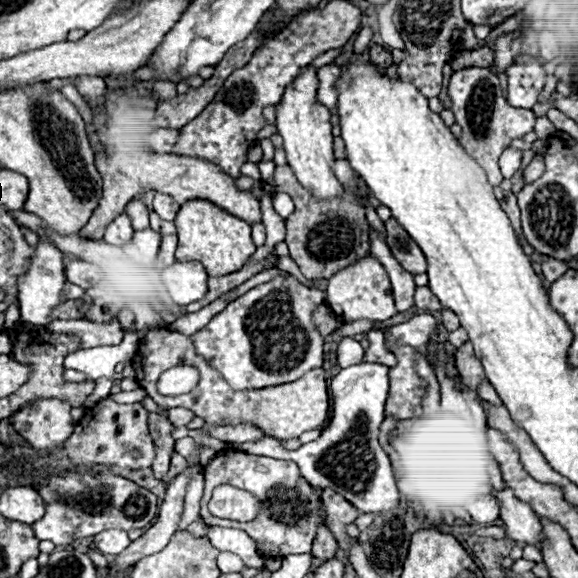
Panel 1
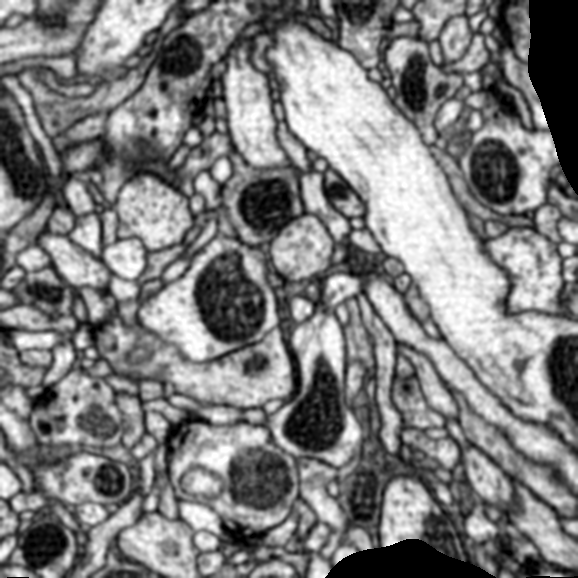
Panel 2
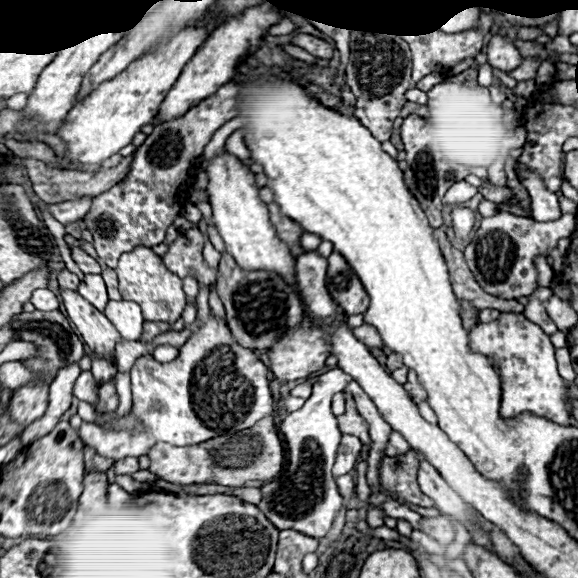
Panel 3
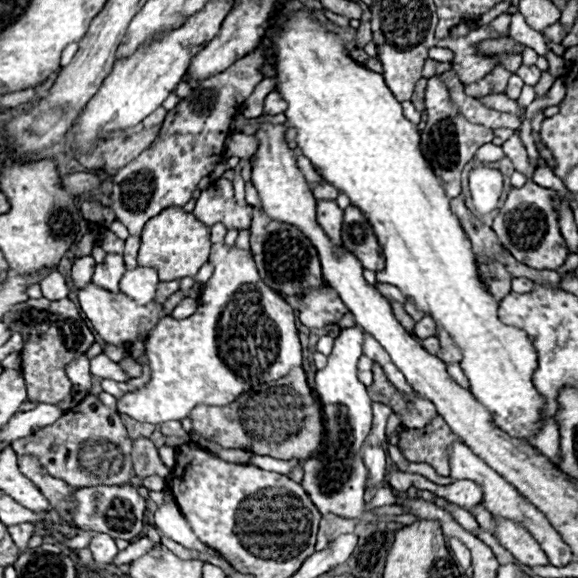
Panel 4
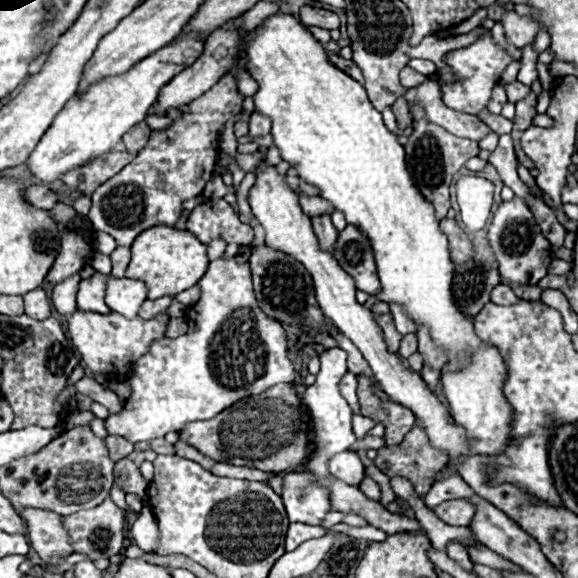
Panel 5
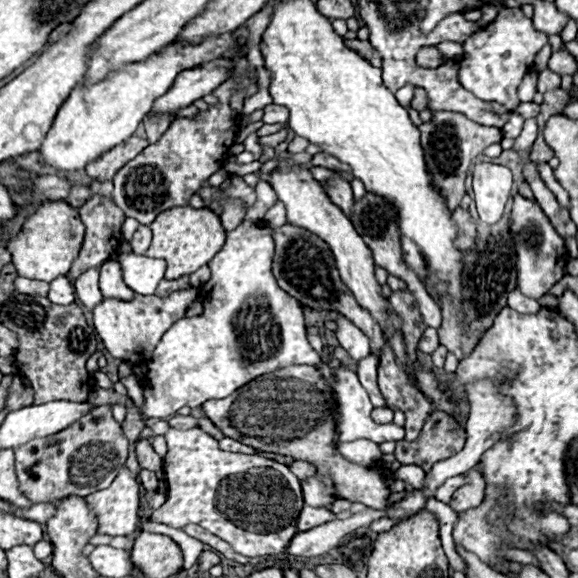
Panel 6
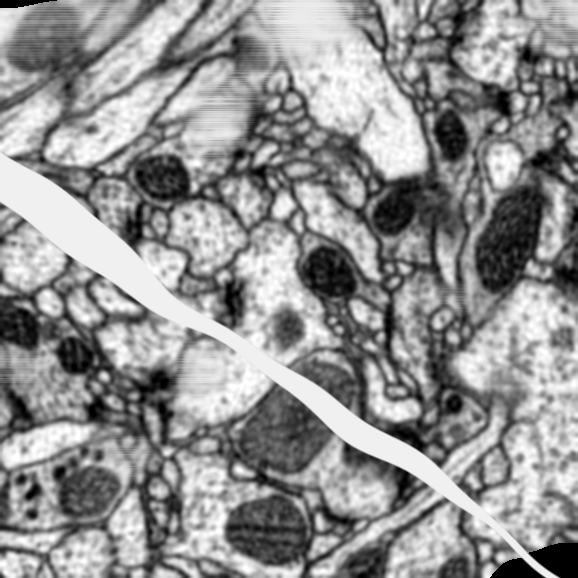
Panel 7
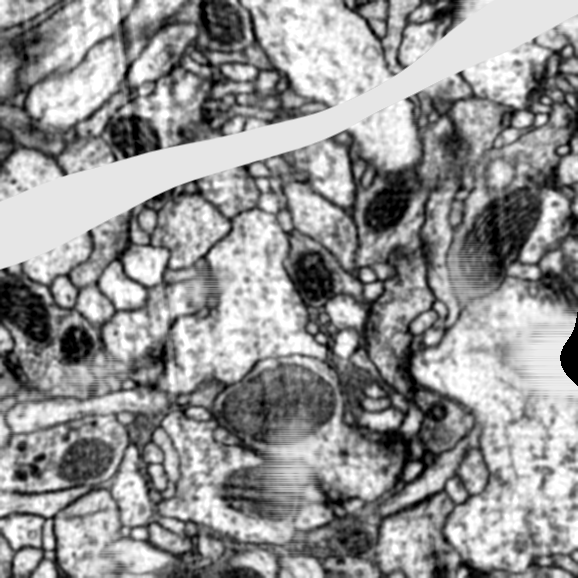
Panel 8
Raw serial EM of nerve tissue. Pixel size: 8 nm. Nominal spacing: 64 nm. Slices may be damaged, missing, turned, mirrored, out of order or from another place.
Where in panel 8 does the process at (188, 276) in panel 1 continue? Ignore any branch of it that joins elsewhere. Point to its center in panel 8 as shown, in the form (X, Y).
(146, 265)

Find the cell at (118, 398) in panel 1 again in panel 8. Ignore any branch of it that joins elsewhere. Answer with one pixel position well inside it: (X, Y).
(258, 314)

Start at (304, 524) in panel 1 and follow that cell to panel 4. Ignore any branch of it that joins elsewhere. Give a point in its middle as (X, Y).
(264, 526)

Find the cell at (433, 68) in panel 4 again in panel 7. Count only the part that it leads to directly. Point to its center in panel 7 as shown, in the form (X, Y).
(424, 32)

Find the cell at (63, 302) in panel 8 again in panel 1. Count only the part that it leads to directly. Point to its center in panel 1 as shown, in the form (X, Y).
(82, 274)

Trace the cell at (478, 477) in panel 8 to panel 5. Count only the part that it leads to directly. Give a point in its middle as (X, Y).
(456, 513)

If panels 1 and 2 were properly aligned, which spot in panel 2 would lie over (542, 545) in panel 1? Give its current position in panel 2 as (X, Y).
(500, 493)

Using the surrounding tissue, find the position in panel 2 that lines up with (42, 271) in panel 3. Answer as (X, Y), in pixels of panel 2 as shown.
(33, 224)

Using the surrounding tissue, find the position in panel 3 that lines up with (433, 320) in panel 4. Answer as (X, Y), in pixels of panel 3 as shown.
(405, 354)

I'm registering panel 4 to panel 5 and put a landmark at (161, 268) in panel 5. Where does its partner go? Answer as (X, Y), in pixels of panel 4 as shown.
(169, 252)

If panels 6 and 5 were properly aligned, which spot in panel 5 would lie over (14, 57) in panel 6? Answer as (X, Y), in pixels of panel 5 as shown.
(2, 87)

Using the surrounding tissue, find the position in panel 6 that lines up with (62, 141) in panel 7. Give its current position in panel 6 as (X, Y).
(60, 136)

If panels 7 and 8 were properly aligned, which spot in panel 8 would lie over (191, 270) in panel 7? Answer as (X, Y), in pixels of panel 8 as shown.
(172, 264)

